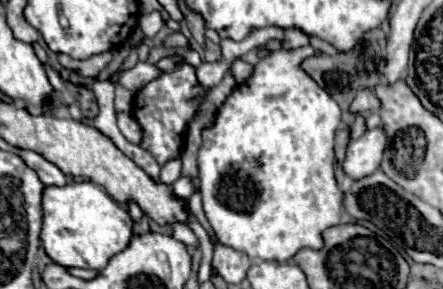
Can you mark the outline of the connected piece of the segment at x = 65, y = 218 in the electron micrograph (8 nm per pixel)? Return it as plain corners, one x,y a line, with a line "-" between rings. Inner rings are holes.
72,182
66,186
44,188
42,210
42,246
46,254
62,266
102,270
112,256
116,256
130,244
134,222
128,210
116,204
94,182

